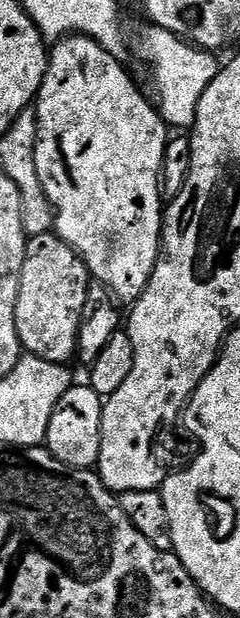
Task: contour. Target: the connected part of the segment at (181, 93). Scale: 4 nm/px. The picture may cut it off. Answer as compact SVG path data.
M155 28L154 33L142 37L138 41L138 57L150 68L150 77L154 80L154 93L158 96L156 108L167 126L178 131L186 131L193 126L196 119L196 107L200 103L200 95L208 91L208 83L216 79L220 68L213 52L200 49L182 38L172 35L170 31Z

